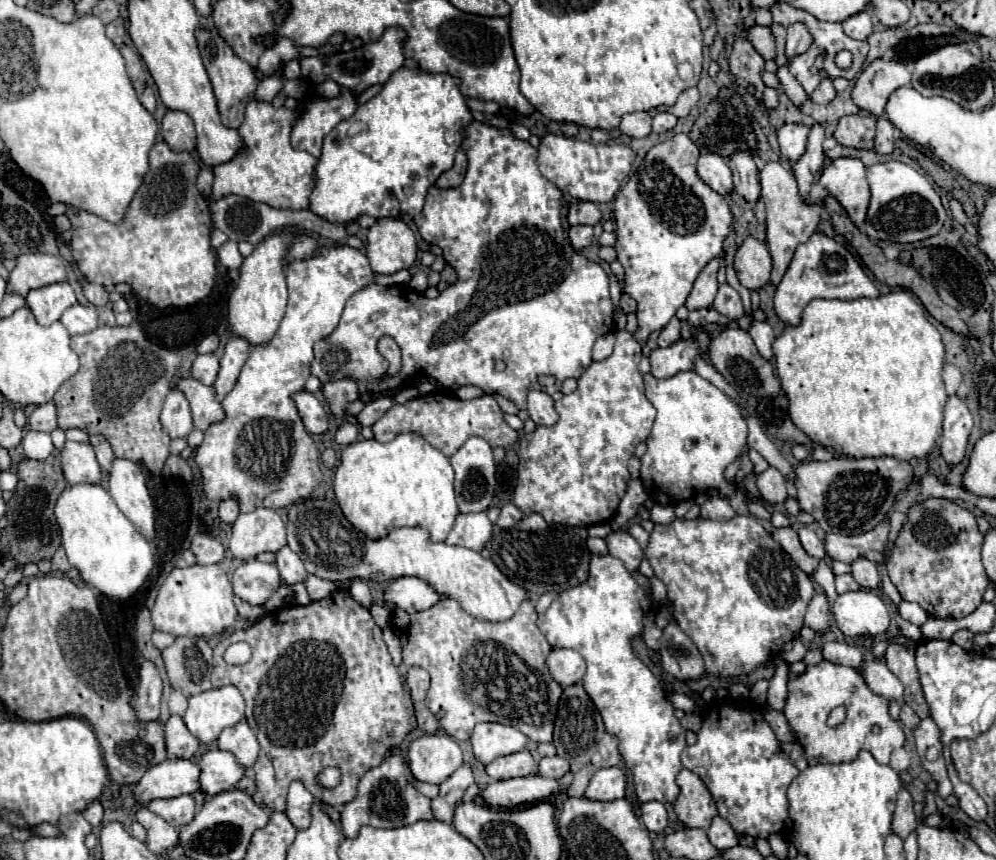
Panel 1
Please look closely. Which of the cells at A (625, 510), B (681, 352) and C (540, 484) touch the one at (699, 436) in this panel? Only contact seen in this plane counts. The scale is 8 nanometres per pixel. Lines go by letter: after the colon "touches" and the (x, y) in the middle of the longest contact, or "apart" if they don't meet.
A: touches (644, 488)
B: touches (669, 376)
C: touches (652, 406)

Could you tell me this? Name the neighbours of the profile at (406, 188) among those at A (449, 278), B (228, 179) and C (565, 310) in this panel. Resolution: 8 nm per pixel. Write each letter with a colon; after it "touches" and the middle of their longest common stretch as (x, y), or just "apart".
A: apart
B: touches (311, 183)
C: touches (424, 202)

